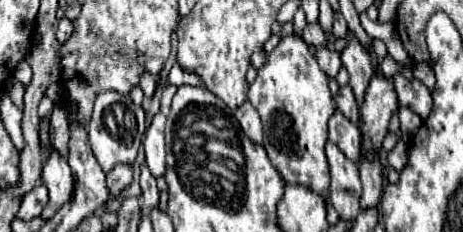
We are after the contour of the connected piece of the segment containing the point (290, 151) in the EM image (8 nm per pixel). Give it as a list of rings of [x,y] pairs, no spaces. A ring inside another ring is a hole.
[[[290,35],[266,57],[256,81],[248,89],[248,101],[256,107],[264,125],[264,149],[272,165],[290,185],[308,185],[324,193],[330,183],[330,169],[324,145],[328,141],[328,119],[336,107],[328,89],[328,77],[318,67],[308,45]]]

